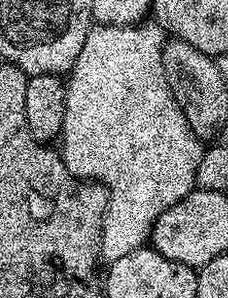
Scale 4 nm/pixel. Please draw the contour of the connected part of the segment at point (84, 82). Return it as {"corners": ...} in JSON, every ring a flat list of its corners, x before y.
{"corners":[[154,21,139,22,132,27,92,26,91,32,85,37,85,45,81,45,81,53,77,53,77,61,71,66,65,79,67,100,65,101,65,121,61,136,61,144,63,143,61,154,69,173,73,173,84,181,101,183,107,189,109,198,107,200,107,214,103,216,103,236,101,237,99,254,108,264,117,261,117,257,125,257,125,253,133,253,138,247,144,246,150,240,151,230,157,217,161,217,161,213,165,213,165,209,177,205,177,201,184,199,197,187,195,178,197,177,197,169,201,165,201,157,205,147,194,135,193,129,189,127,189,121,186,120,185,113,174,100,173,91,169,87,169,81,166,80,165,66,162,64,164,44,165,32]]}

